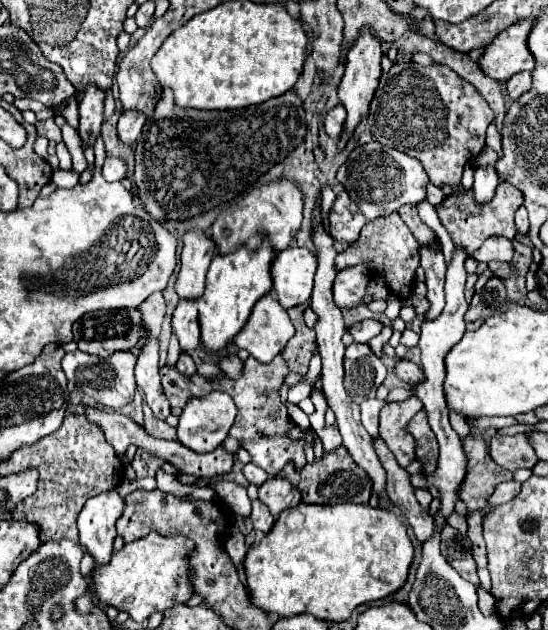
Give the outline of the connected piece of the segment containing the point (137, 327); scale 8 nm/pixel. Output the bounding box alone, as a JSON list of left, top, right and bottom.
[74,309,144,357]

